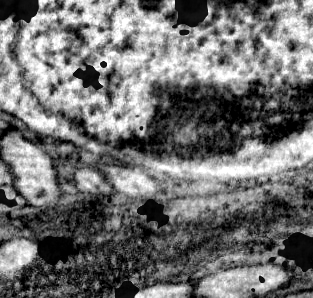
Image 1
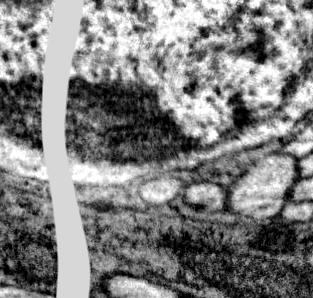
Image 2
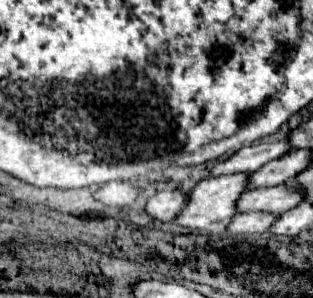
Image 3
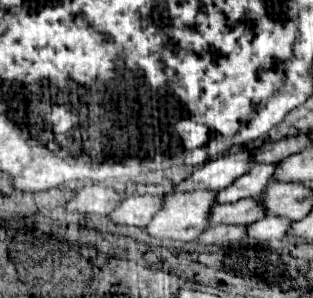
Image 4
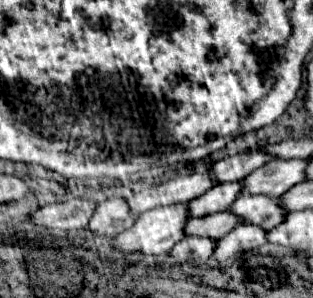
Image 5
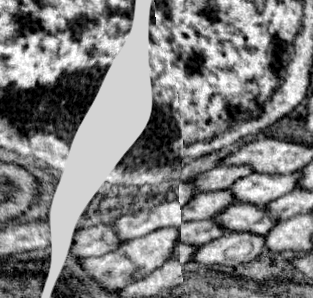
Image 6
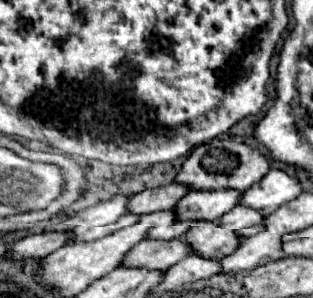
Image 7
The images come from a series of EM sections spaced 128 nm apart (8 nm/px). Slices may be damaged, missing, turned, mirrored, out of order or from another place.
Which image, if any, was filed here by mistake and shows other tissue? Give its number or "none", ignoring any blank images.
none

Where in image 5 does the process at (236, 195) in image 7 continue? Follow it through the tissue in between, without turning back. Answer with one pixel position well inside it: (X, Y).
(274, 179)

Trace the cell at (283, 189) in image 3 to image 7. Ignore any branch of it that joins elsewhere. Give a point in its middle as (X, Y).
(156, 254)

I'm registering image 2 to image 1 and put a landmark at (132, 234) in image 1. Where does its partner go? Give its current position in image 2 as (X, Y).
(193, 235)

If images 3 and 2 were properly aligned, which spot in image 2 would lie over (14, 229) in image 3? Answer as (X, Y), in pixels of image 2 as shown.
(3, 228)

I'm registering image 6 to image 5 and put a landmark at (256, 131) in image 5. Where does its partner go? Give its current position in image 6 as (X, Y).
(276, 128)

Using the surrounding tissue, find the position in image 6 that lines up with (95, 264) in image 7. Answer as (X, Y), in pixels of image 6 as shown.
(99, 276)

